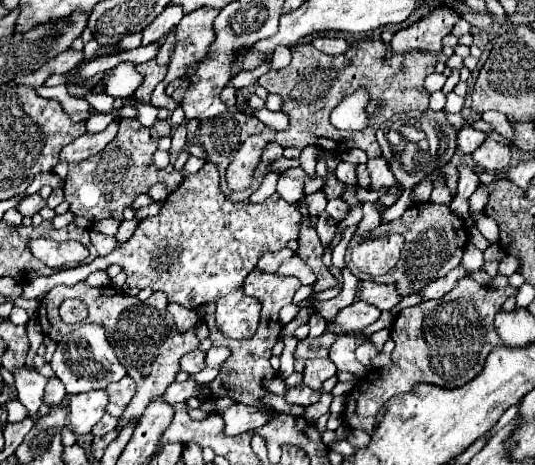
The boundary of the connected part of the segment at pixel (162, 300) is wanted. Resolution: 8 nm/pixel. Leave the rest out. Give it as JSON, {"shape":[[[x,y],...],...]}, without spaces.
{"shape":[[[79,281],[73,287],[53,287],[43,301],[39,303],[37,319],[43,327],[43,333],[53,339],[53,321],[59,321],[59,305],[61,301],[75,297],[87,301],[89,307],[89,323],[99,323],[105,327],[107,337],[111,339],[115,353],[121,361],[121,365],[127,369],[127,373],[135,379],[137,383],[137,393],[123,411],[123,417],[117,423],[117,433],[123,431],[127,423],[139,421],[147,405],[157,399],[159,395],[165,393],[165,389],[175,381],[175,375],[179,371],[179,359],[197,349],[199,339],[195,337],[193,329],[187,333],[177,333],[173,317],[165,311],[167,307],[167,297],[163,293],[153,293],[147,301],[139,301],[137,297],[125,297],[123,291],[113,289],[113,287],[89,287],[85,281]]]}

